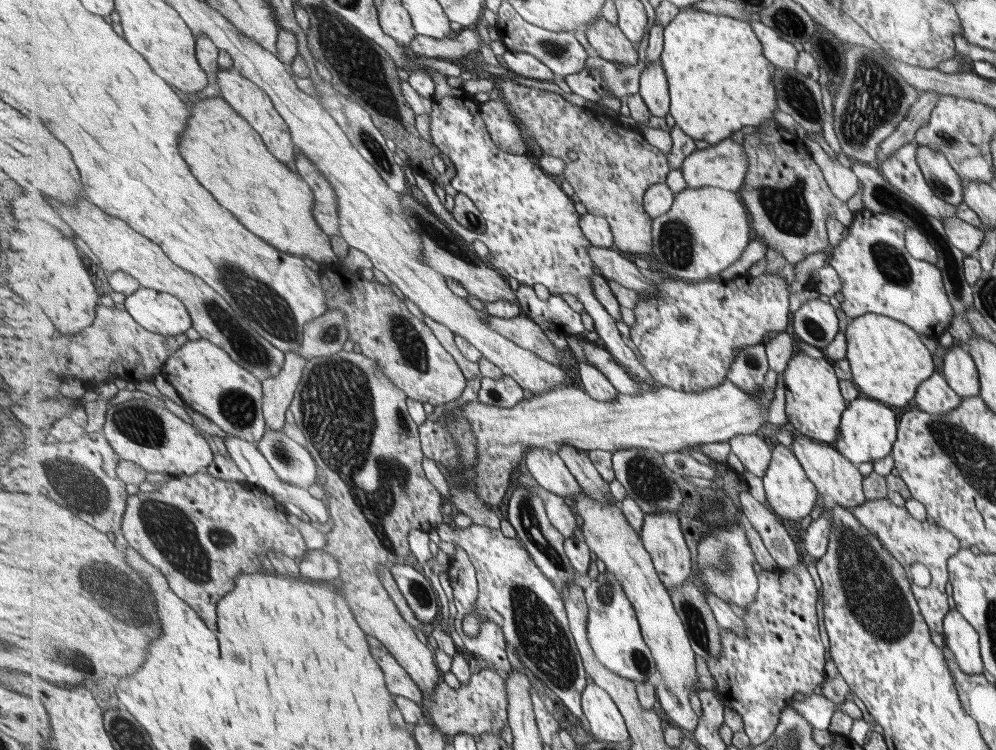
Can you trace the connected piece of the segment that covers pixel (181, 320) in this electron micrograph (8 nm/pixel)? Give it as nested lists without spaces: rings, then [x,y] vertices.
[[[142,286],[135,294],[126,296],[125,308],[138,324],[162,336],[183,335],[194,328],[184,301],[168,292]]]

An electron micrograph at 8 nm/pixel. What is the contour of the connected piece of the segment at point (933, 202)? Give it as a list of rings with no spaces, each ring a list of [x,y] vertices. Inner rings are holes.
[[[908,142],[902,144],[890,156],[879,155],[882,177],[893,188],[907,194],[929,216],[933,216],[939,221],[951,216],[955,217],[956,206],[937,198],[924,181],[915,160],[915,147],[916,144]]]

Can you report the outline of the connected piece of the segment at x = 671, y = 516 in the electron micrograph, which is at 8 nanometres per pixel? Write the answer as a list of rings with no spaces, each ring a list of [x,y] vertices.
[[[664,510],[657,514],[646,514],[645,524],[640,534],[644,540],[645,548],[648,549],[654,560],[661,580],[668,589],[674,588],[674,586],[683,586],[692,578],[694,572],[693,552],[686,541],[677,512]]]

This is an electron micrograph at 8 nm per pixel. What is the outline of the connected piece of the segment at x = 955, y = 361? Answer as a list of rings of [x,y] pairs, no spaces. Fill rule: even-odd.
[[[953,344],[941,357],[944,380],[960,398],[975,397],[980,392],[976,364],[961,345]]]

